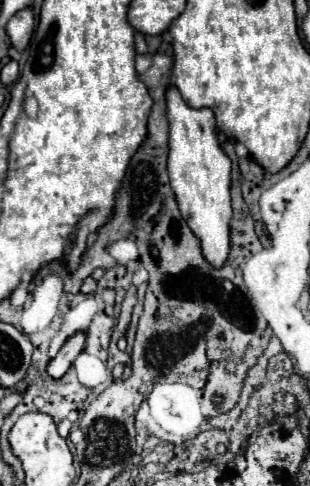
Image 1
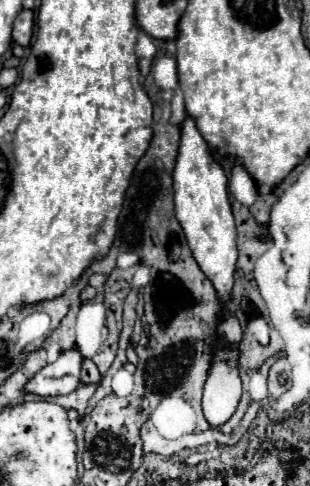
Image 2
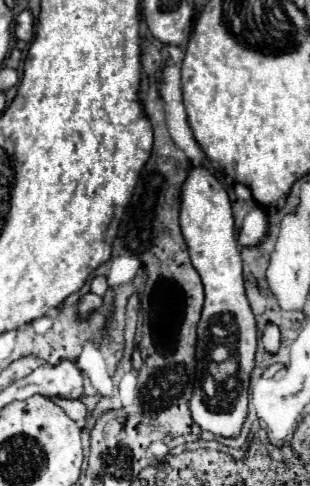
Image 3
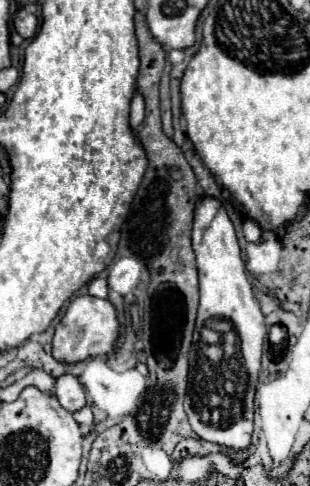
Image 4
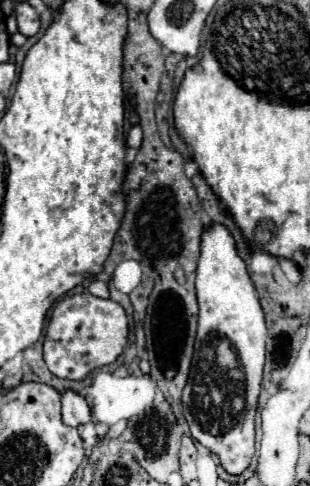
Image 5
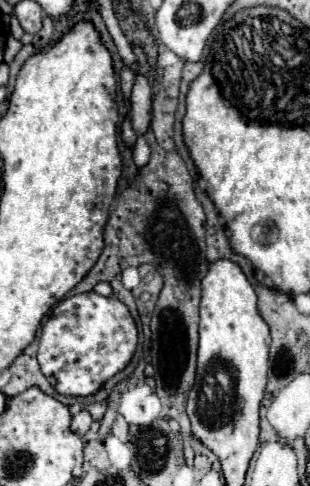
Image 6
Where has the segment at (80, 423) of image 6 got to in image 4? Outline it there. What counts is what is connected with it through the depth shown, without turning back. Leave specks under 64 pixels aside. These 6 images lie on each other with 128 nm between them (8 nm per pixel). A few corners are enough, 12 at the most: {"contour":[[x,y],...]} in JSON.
{"contour":[[76,376],[56,378],[56,396],[64,410],[86,406],[84,386]]}

